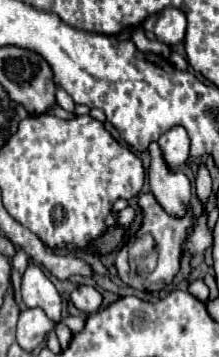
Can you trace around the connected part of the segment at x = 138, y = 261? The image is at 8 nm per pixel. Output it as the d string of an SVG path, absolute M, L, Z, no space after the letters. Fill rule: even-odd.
M141 194L139 196L139 206L143 210L143 226L141 230L137 232L137 238L141 236L151 236L153 238L153 250L151 254L135 254L131 256L131 252L121 252L117 256L117 262L115 262L115 268L119 272L119 278L137 288L137 290L149 290L149 292L159 292L163 290L163 286L171 284L173 276L179 272L179 264L181 264L181 244L183 240L187 238L191 226L193 226L193 218L187 214L185 218L173 218L169 216L161 204L155 200L153 194Z

